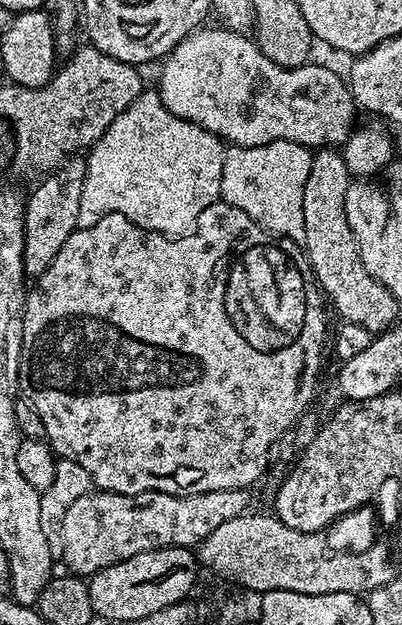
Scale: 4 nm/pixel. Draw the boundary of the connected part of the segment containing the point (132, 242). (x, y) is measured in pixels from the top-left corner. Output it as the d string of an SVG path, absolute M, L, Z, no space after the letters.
M217 202L217 203L215 203L215 204L211 204L211 205L210 205L210 206L206 206L206 210L202 210L202 214L201 214L201 215L200 215L200 217L199 217L199 218L198 218L198 222L197 222L197 223L196 223L196 227L195 227L195 228L193 228L193 229L192 229L192 231L191 231L191 232L189 232L189 233L187 233L187 234L185 234L185 235L183 235L183 236L178 236L178 237L175 237L175 238L173 238L173 237L170 237L170 236L164 236L164 235L163 235L163 234L162 234L162 233L160 233L160 232L151 232L151 231L150 231L150 230L146 230L146 229L145 229L145 228L143 228L143 227L142 227L142 226L138 226L138 225L137 225L137 224L135 224L135 223L134 223L134 222L130 222L130 218L126 218L126 217L125 217L125 216L123 216L123 215L122 215L122 214L106 214L106 218L98 218L98 222L94 222L94 226L86 226L86 227L85 227L85 228L77 228L77 229L76 229L76 231L74 231L74 232L72 232L72 233L71 233L71 234L70 234L70 238L66 238L66 243L65 243L65 244L63 244L63 246L62 246L62 250L58 250L58 258L54 258L54 262L50 262L50 266L49 266L49 267L48 267L48 269L46 269L46 271L45 271L45 272L43 272L43 273L42 273L42 275L41 275L41 276L37 276L37 277L35 277L35 280L34 280L34 283L33 283L33 284L36 284L36 285L34 285L34 286L33 286L33 288L32 288L32 285L31 285L31 288L30 288L30 291L29 291L29 292L28 292L28 293L27 293L27 296L26 296L26 299L25 299L25 302L24 302L24 325L23 325L23 326L22 326L22 358L21 358L21 359L20 359L20 390L21 390L21 393L22 393L22 396L23 396L23 399L25 399L25 400L27 400L27 401L28 401L28 403L30 403L30 404L32 404L32 405L33 405L33 406L34 406L34 410L38 410L38 418L42 418L42 426L43 426L43 427L44 427L44 435L43 435L43 439L45 439L45 440L47 440L47 441L48 441L48 444L49 444L49 445L50 445L50 447L52 447L52 450L53 450L53 452L55 452L55 453L56 453L56 455L57 455L57 457L59 457L59 459L62 459L62 460L73 460L73 461L74 461L74 462L78 462L78 466L82 466L82 467L84 467L84 469L85 469L85 470L86 470L86 471L88 471L88 472L89 472L89 474L90 474L90 478L91 478L91 479L92 479L92 483L93 483L93 485L95 485L95 487L96 487L96 488L97 488L97 489L100 489L100 490L103 490L103 491L105 491L105 492L117 492L117 493L118 493L118 494L126 494L126 495L127 495L127 496L133 496L133 495L134 495L134 494L142 494L142 493L143 493L143 492L165 492L165 493L166 493L166 494L174 494L174 495L175 495L175 496L189 496L189 495L190 495L190 494L202 494L202 493L203 493L203 492L213 492L213 491L214 491L214 490L231 490L231 488L242 488L242 489L245 489L245 490L248 490L248 489L251 489L251 487L250 487L250 486L251 486L251 484L256 484L256 483L258 483L258 482L259 482L259 480L260 480L260 479L262 479L262 478L263 478L263 476L264 476L264 471L266 471L266 470L267 470L267 468L268 468L268 459L270 459L270 458L271 458L271 456L272 456L272 447L274 447L274 446L275 446L275 444L276 444L276 443L278 443L278 442L279 442L279 440L280 440L280 439L282 439L282 438L283 438L283 436L284 436L284 435L286 435L286 434L287 434L287 432L288 432L288 431L290 431L290 430L291 430L291 428L292 428L292 423L294 423L294 422L295 422L295 420L296 420L296 419L298 419L298 418L299 418L299 416L300 416L300 415L302 415L302 414L303 414L303 412L304 412L304 407L306 407L306 406L307 406L307 404L308 404L308 403L310 403L310 402L311 402L311 400L312 400L312 395L314 395L314 394L315 394L315 392L316 392L316 379L318 379L318 378L319 378L319 376L320 376L320 359L322 359L322 358L323 358L323 356L324 356L324 352L325 352L325 356L326 356L326 336L325 336L325 340L324 340L324 331L326 331L326 330L327 330L327 328L328 328L328 324L327 324L327 322L326 322L326 321L324 321L324 304L325 304L325 308L326 308L326 300L325 300L325 297L324 297L324 296L323 296L323 295L322 295L322 293L321 293L321 291L320 291L320 289L319 289L319 287L317 287L317 285L316 285L316 284L315 284L315 283L312 283L312 282L310 282L310 276L309 276L309 272L310 272L310 269L309 269L309 266L308 266L308 258L307 258L307 256L305 256L305 254L304 254L304 249L303 249L303 247L301 247L301 245L299 245L299 244L296 244L296 243L294 243L294 241L293 241L293 240L284 240L284 241L283 241L283 242L281 242L281 241L280 241L280 240L279 240L279 239L277 239L277 237L275 237L275 236L273 236L273 235L272 235L272 233L271 233L271 232L267 232L267 231L266 231L266 229L264 229L264 228L263 228L263 227L262 227L262 226L258 226L258 225L257 225L257 224L255 224L255 222L253 222L253 221L252 221L252 219L250 219L250 217L248 217L248 216L247 216L247 215L246 215L246 214L242 214L242 210L238 210L238 209L237 209L237 208L235 208L235 207L234 207L234 206L230 206L230 205L229 205L229 204L225 204L225 203L223 203L223 202Z

